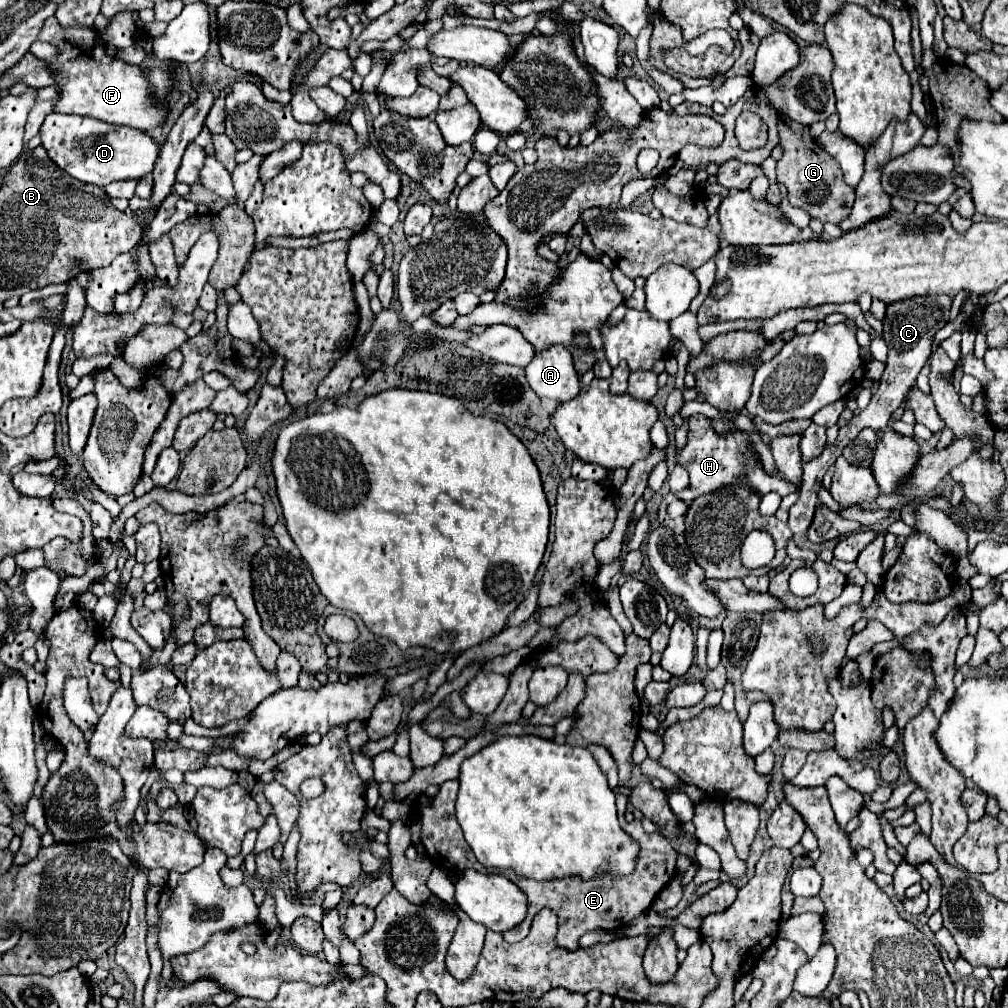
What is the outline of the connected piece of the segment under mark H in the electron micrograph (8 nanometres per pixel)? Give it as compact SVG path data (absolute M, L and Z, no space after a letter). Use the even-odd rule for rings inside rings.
M695 414L689 416L687 444L675 456L675 464L681 464L689 472L689 486L681 492L675 492L675 496L683 502L691 502L697 496L715 492L717 488L727 486L735 480L747 482L759 494L777 492L781 496L787 496L799 490L796 486L785 482L782 477L767 476L767 472L763 472L763 468L757 464L757 458L753 454L753 444L747 440L743 432L731 432L727 436L719 436L713 432L711 422L703 414L697 414L697 420L695 420Z

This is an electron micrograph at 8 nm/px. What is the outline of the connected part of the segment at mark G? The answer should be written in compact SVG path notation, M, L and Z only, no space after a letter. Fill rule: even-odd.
M781 114L777 128L779 146L783 148L783 156L777 160L777 180L785 186L789 204L805 210L811 218L819 218L821 222L839 224L839 220L845 220L851 212L855 190L845 184L837 160L823 152L823 148L811 138L807 126L793 122L789 116Z

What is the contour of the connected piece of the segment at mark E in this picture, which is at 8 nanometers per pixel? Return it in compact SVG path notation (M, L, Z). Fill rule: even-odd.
M617 795L617 814L621 828L639 844L639 860L635 864L635 872L631 876L595 876L595 880L583 880L581 876L567 876L567 880L551 880L547 884L531 880L531 884L525 884L525 892L529 898L529 912L527 918L515 928L503 934L507 942L521 942L531 928L533 916L541 908L551 908L557 918L559 918L559 932L557 932L557 944L567 950L577 950L577 940L581 934L587 930L617 930L623 926L623 916L625 916L625 926L641 916L649 906L653 904L655 896L669 884L669 880L675 876L675 862L677 862L677 852L673 846L663 840L659 834L647 834L641 828L639 820L625 822L623 814L627 808L628 798L625 795Z

